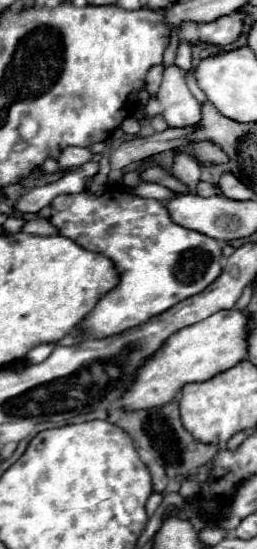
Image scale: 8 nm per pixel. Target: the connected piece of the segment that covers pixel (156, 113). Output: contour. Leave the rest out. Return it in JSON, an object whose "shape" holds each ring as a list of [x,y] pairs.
{"shape":[[[169,65],[163,73],[159,91],[149,97],[145,117],[163,117],[169,127],[193,127],[199,123],[201,105],[187,87],[187,71]]]}

